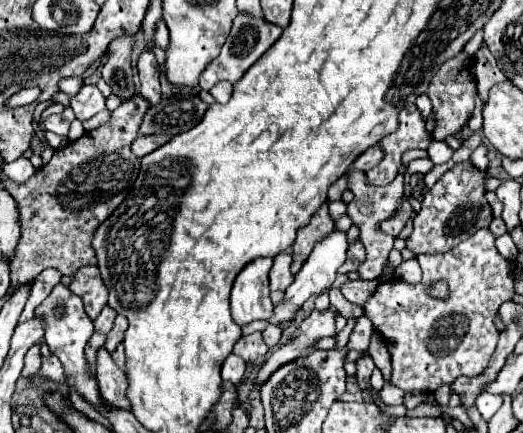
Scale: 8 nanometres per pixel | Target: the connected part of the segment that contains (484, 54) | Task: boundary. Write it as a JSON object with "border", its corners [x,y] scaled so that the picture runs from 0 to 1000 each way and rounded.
{"border":[[[927,97],[920,102],[920,111],[908,125],[908,180],[912,180],[916,222],[920,222],[924,236],[931,231],[931,212],[935,212],[935,203],[943,194],[969,185],[966,171],[954,162],[946,129],[935,120],[935,111],[931,111]]]}

